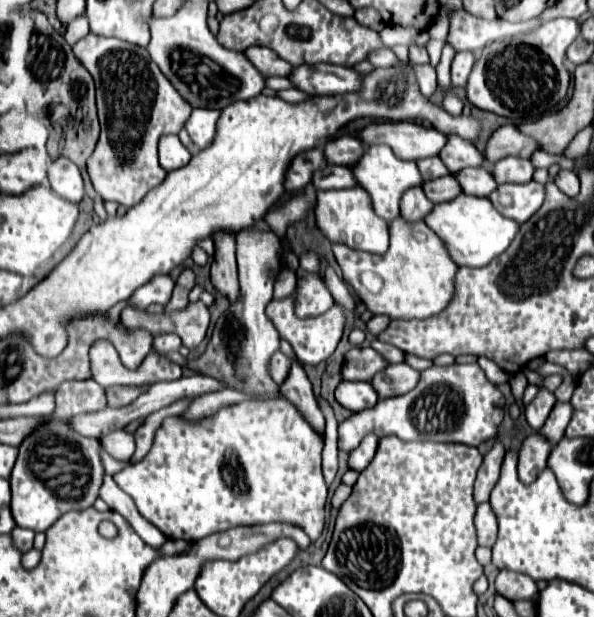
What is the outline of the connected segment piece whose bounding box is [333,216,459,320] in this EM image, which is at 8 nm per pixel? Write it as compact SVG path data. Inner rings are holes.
M401 216L389 224L389 234L391 246L381 256L333 244L333 254L343 270L343 278L353 286L358 299L365 302L373 314L401 320L423 320L433 314L441 314L455 296L455 274L459 270L443 246L443 240L425 222L409 224ZM362 275L379 276L383 280L381 292L367 289L360 280Z

